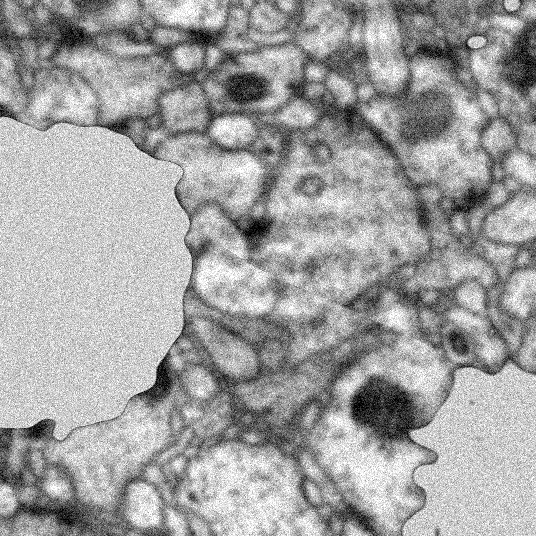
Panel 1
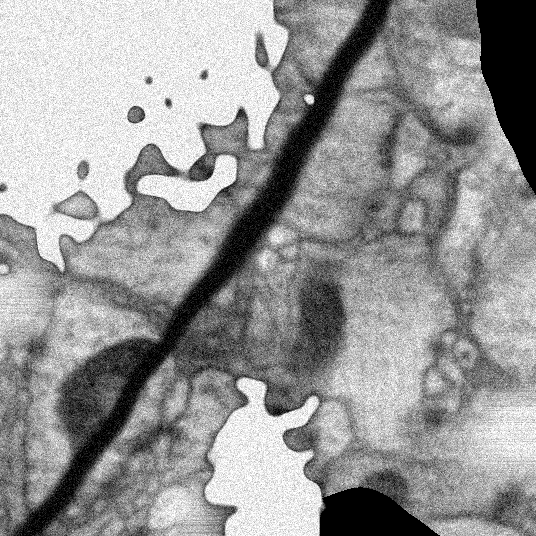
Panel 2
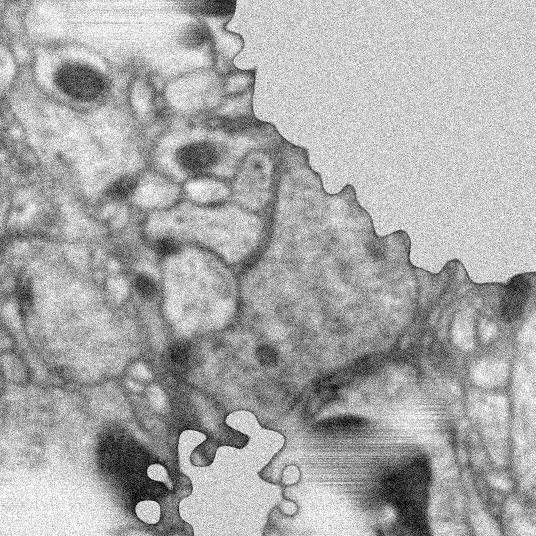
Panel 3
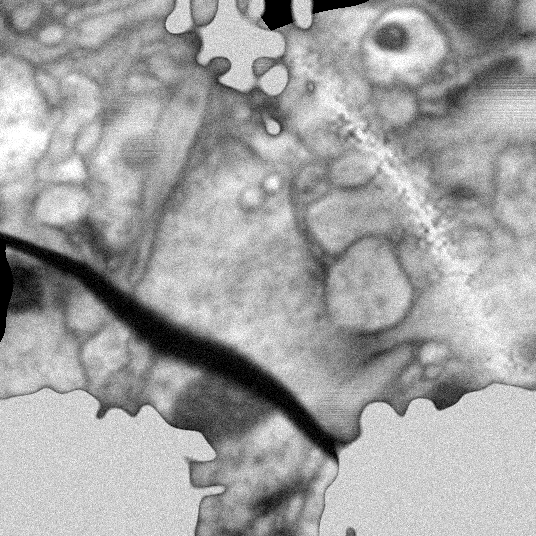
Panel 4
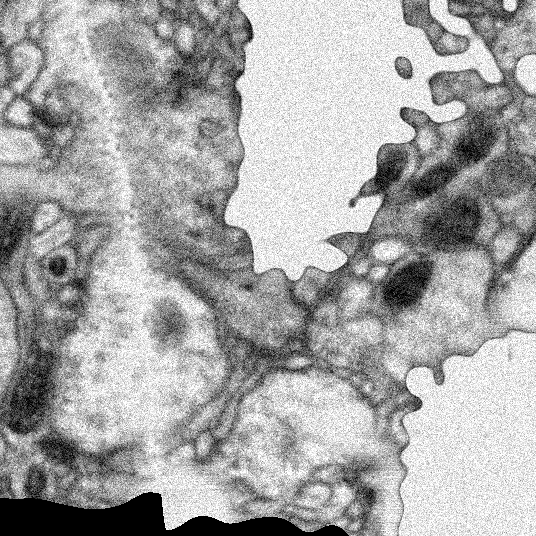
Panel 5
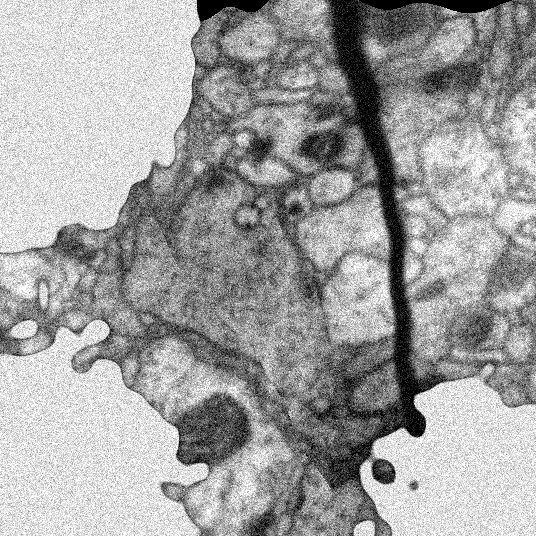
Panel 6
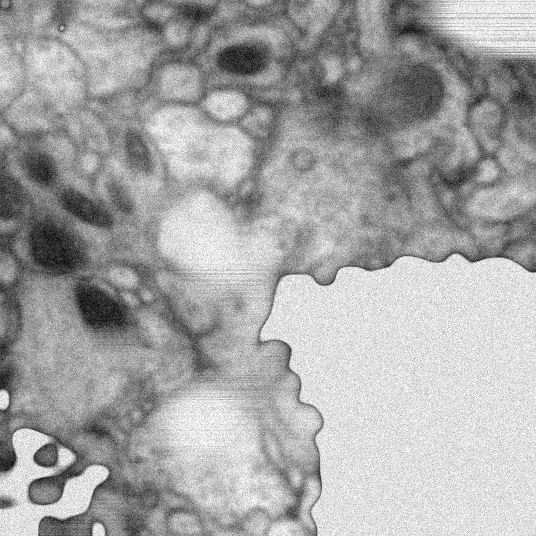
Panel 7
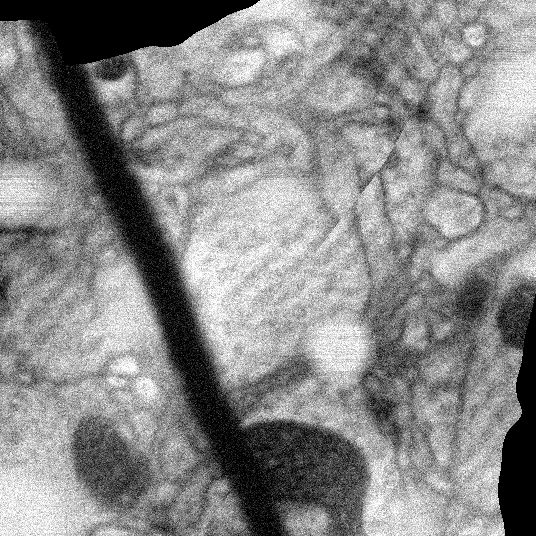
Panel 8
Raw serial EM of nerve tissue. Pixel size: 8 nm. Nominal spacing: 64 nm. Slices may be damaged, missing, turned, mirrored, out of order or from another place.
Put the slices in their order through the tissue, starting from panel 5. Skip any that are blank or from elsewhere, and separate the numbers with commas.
5, 7, 1, 6, 4, 2, 8, 3

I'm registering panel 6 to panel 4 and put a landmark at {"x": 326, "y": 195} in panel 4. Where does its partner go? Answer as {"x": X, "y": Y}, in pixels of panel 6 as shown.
{"x": 311, "y": 213}

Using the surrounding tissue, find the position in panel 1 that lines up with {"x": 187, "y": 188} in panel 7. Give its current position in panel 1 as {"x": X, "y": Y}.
{"x": 197, "y": 215}

